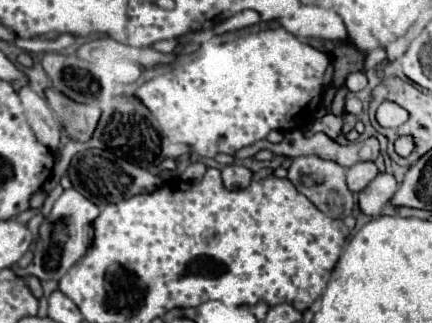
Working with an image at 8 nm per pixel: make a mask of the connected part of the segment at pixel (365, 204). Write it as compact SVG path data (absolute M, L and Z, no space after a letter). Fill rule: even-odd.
M379 172L367 188L359 192L359 208L367 216L379 216L383 206L391 200L397 190L397 180L393 174Z

